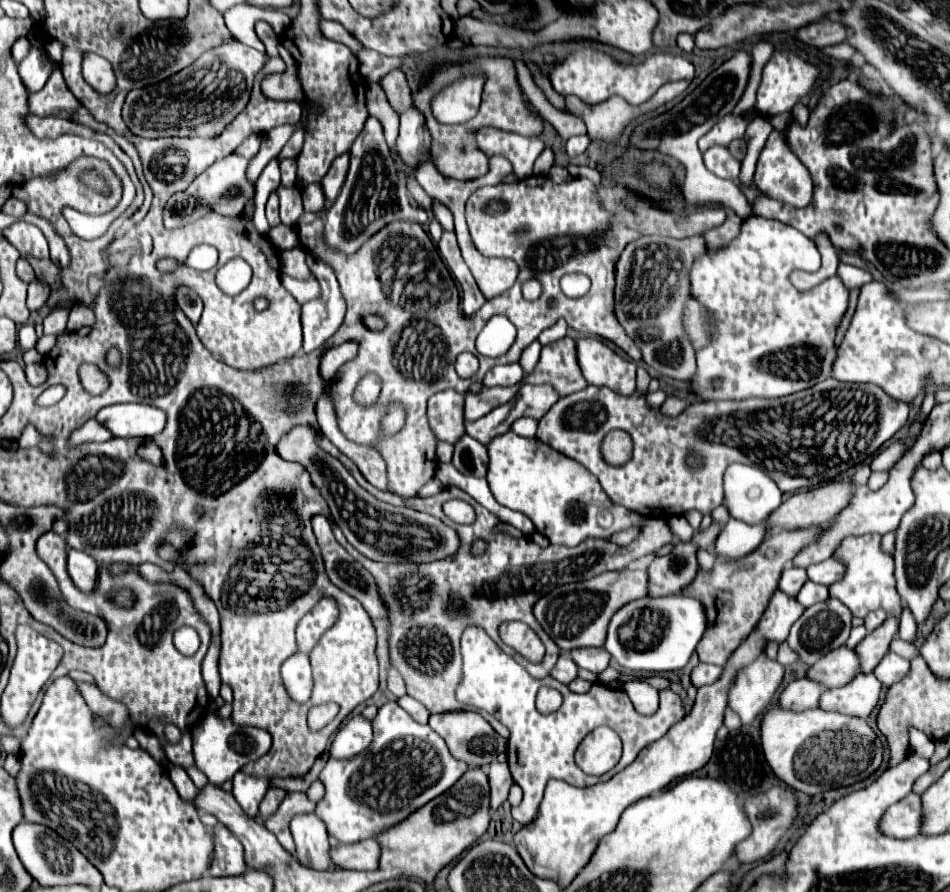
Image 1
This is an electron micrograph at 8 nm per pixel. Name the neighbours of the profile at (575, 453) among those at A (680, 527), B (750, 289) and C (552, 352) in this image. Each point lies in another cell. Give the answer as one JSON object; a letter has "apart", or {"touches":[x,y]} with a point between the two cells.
{"A":{"touches":[673,516]},"B":{"touches":[763,397]},"C":{"touches":[574,392]}}

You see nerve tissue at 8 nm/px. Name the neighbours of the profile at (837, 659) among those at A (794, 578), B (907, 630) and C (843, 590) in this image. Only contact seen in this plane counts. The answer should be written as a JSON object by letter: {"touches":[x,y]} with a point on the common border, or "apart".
{"A":"apart","B":"apart","C":"apart"}

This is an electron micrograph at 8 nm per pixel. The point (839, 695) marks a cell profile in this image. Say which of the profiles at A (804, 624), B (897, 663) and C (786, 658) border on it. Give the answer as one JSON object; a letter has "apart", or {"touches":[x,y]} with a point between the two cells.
{"A":"apart","B":{"touches":[877,679]},"C":"apart"}

